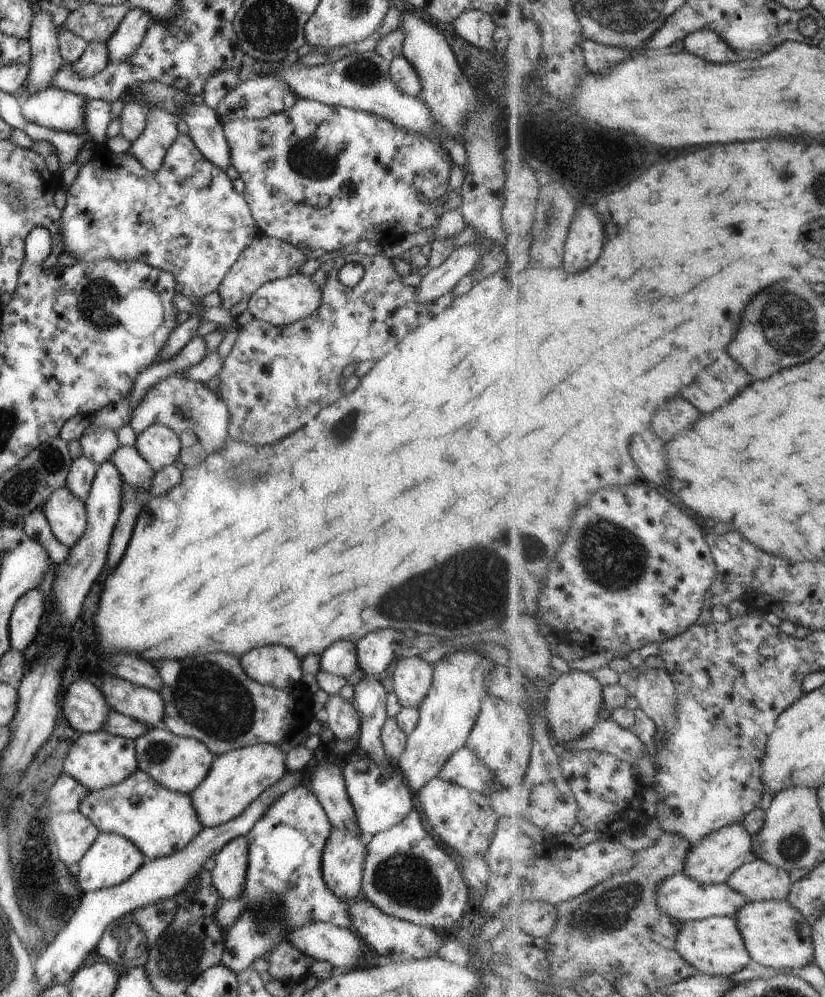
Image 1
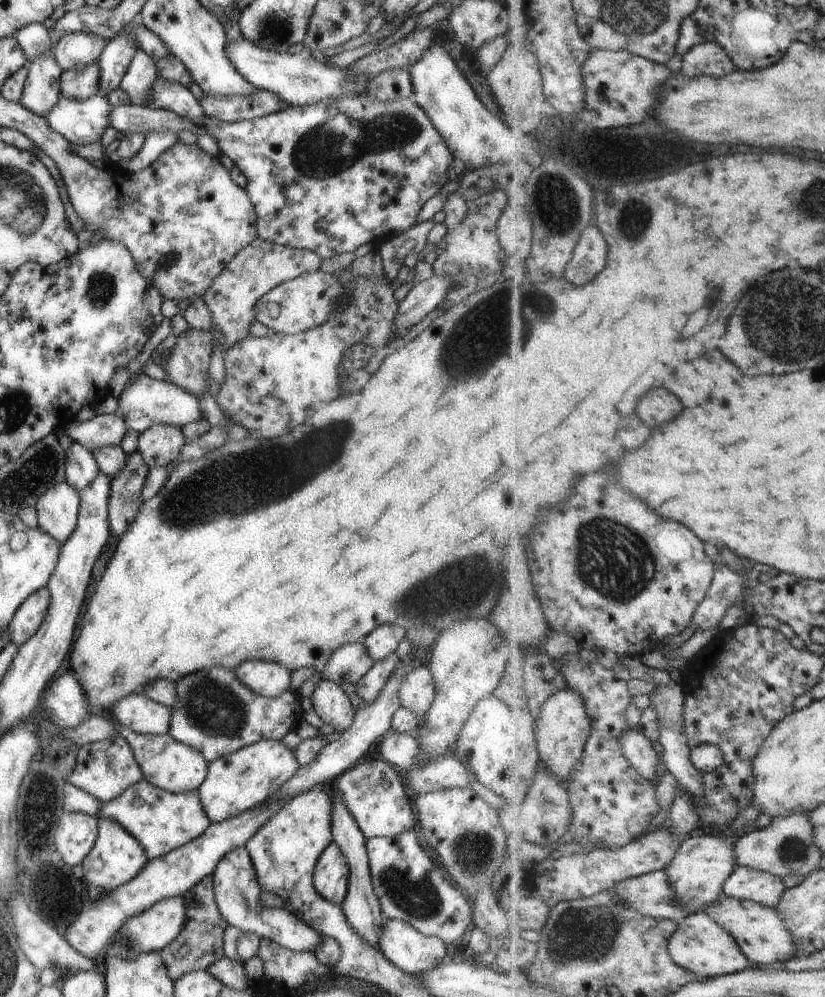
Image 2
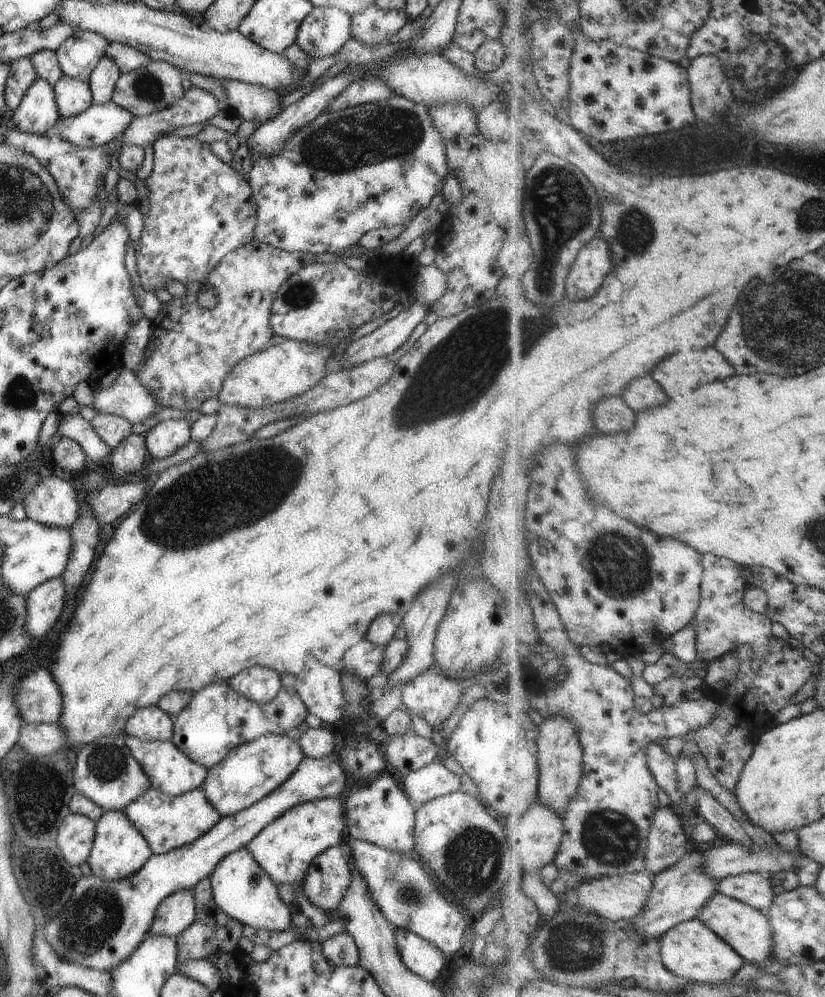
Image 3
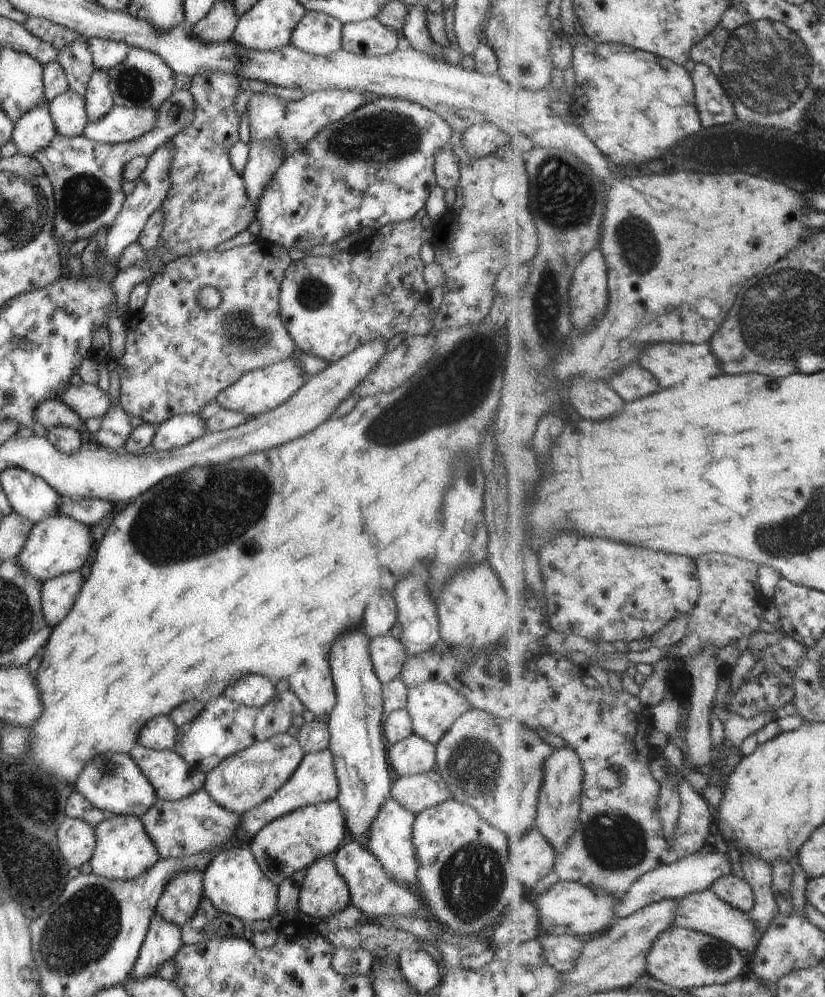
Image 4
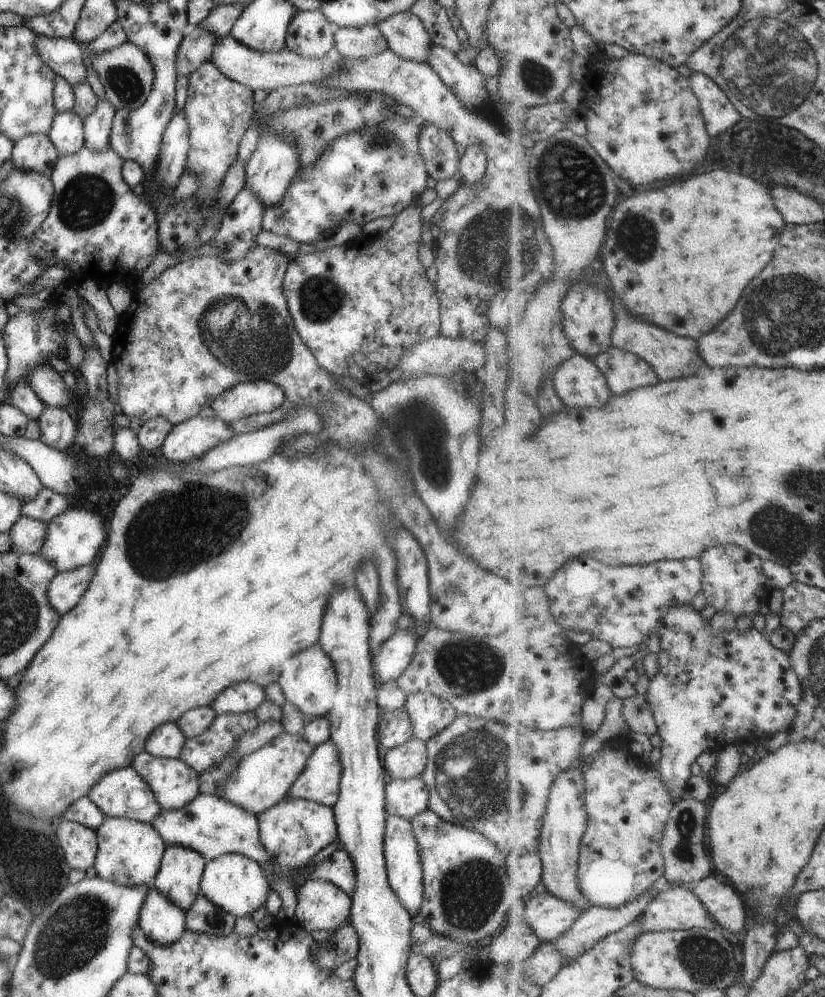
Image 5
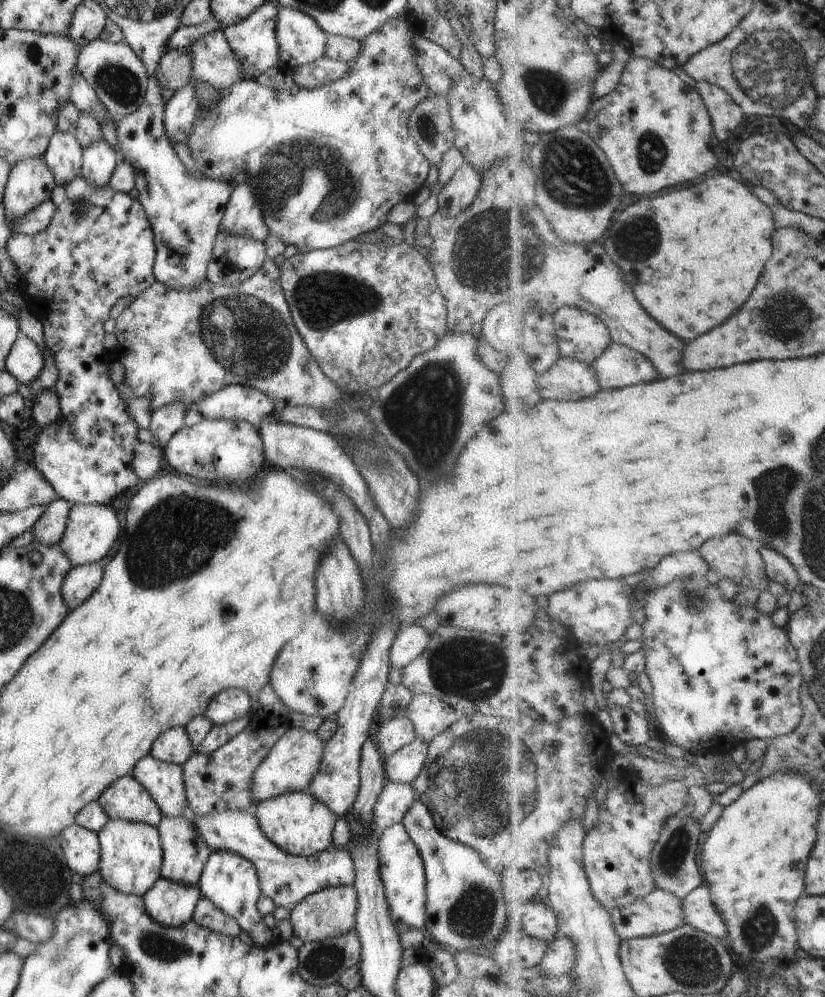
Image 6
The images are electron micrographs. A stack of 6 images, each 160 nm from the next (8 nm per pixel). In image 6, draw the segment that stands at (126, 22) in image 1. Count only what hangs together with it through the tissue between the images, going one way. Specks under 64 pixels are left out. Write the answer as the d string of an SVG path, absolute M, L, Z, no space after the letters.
M103 138L91 143L82 150L80 174L95 188L105 187L112 175L119 154L111 150L111 146Z

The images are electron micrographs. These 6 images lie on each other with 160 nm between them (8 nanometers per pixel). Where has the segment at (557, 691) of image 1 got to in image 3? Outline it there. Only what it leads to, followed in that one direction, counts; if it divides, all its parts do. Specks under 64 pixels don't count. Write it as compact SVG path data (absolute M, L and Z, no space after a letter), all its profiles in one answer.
M554 715L544 721L538 721L538 723L537 744L540 764L538 802L545 805L545 808L549 807L553 812L556 812L558 815L561 815L561 818L563 818L565 810L569 808L570 802L577 794L579 780L581 780L581 774L583 774L583 748L581 748L580 735L577 733L577 729L573 723L560 716Z

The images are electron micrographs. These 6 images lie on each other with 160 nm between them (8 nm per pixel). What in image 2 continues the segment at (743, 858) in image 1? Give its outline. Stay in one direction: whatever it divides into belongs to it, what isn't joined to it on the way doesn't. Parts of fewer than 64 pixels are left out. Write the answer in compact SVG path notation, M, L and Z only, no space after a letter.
M708 830L689 836L680 846L680 851L665 870L670 876L676 896L684 902L691 914L703 913L704 909L723 895L724 884L736 871L737 841L713 836Z

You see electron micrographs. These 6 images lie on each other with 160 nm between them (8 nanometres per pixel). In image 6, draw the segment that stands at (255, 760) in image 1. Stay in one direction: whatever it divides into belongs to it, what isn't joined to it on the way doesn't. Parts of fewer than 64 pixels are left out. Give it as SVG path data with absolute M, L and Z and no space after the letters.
M289 726L250 776L249 790L254 804L281 793L305 790L318 769L323 749L324 743L315 731L305 731L301 727Z

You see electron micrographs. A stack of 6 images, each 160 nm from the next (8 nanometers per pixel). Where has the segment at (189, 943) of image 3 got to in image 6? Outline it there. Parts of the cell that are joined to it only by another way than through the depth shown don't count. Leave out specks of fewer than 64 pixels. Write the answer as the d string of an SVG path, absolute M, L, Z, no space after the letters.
M201 896L194 906L194 911L190 919L197 926L202 926L203 928L218 932L218 934L221 933L230 937L237 937L241 931L240 926L234 918L227 916L210 900Z

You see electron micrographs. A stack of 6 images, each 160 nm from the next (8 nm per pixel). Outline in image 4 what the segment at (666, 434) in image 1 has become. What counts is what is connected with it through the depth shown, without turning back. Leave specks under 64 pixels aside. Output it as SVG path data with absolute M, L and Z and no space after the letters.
M637 362L621 369L620 373L611 375L607 382L627 402L643 398L643 396L651 396L661 390L661 384L655 375L645 370L643 366L639 366Z

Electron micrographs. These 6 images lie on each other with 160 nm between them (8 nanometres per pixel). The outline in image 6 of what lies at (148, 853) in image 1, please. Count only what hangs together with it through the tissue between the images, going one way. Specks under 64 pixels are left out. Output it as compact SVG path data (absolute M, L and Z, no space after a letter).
M224 810L214 815L195 817L189 814L190 823L197 829L198 835L205 841L205 844L210 850L226 850L234 852L243 858L249 860L256 870L260 894L270 898L275 907L282 906L291 911L292 906L295 906L302 898L308 894L315 892L323 887L336 887L339 885L351 885L355 876L355 869L352 863L352 858L347 848L338 848L337 846L329 845L324 851L313 853L312 855L299 856L292 855L282 851L281 848L275 846L261 832L252 811L240 810Z

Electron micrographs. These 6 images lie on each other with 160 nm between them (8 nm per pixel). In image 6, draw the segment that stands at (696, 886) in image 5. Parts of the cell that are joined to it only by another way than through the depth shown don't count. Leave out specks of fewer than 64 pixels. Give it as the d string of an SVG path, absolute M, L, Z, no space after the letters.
M703 884L683 900L684 924L711 936L726 939L729 936L727 921L712 901L712 890Z

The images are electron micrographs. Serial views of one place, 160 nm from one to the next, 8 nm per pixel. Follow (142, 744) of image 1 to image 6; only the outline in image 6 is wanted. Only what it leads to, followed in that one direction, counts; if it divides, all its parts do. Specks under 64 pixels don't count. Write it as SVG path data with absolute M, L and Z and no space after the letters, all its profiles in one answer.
M147 754L133 765L130 774L149 793L153 802L159 807L162 816L176 817L187 813L181 765L157 760Z

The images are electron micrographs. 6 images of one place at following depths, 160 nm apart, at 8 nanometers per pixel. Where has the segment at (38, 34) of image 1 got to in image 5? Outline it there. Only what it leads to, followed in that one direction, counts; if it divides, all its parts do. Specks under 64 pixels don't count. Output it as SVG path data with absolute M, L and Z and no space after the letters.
M29 132L12 143L10 159L15 168L23 172L37 172L49 178L53 162L57 159L57 148L51 144L48 134Z

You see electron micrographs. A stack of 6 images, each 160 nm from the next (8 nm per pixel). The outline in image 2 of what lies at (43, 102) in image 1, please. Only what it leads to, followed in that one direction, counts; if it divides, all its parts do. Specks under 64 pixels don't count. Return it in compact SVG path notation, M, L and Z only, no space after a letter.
M99 93L85 100L73 100L60 94L57 102L41 116L73 146L99 140L103 130L110 126L111 109L110 102Z

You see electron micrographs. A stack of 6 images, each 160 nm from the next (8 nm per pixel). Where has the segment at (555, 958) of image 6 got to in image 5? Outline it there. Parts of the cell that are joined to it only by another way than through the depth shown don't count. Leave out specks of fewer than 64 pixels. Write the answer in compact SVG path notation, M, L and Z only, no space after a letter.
M663 880L660 884L655 884L649 892L645 892L644 896L639 896L637 900L633 900L633 902L629 902L621 907L591 906L580 916L580 919L576 921L576 924L568 932L565 932L565 935L562 935L560 940L557 940L554 943L565 963L570 964L576 959L579 959L587 952L590 952L607 936L616 934L633 922L639 921L644 916L645 910L647 910L647 906L649 906L649 902L651 902L659 892L663 892L663 889L668 886L670 885Z

